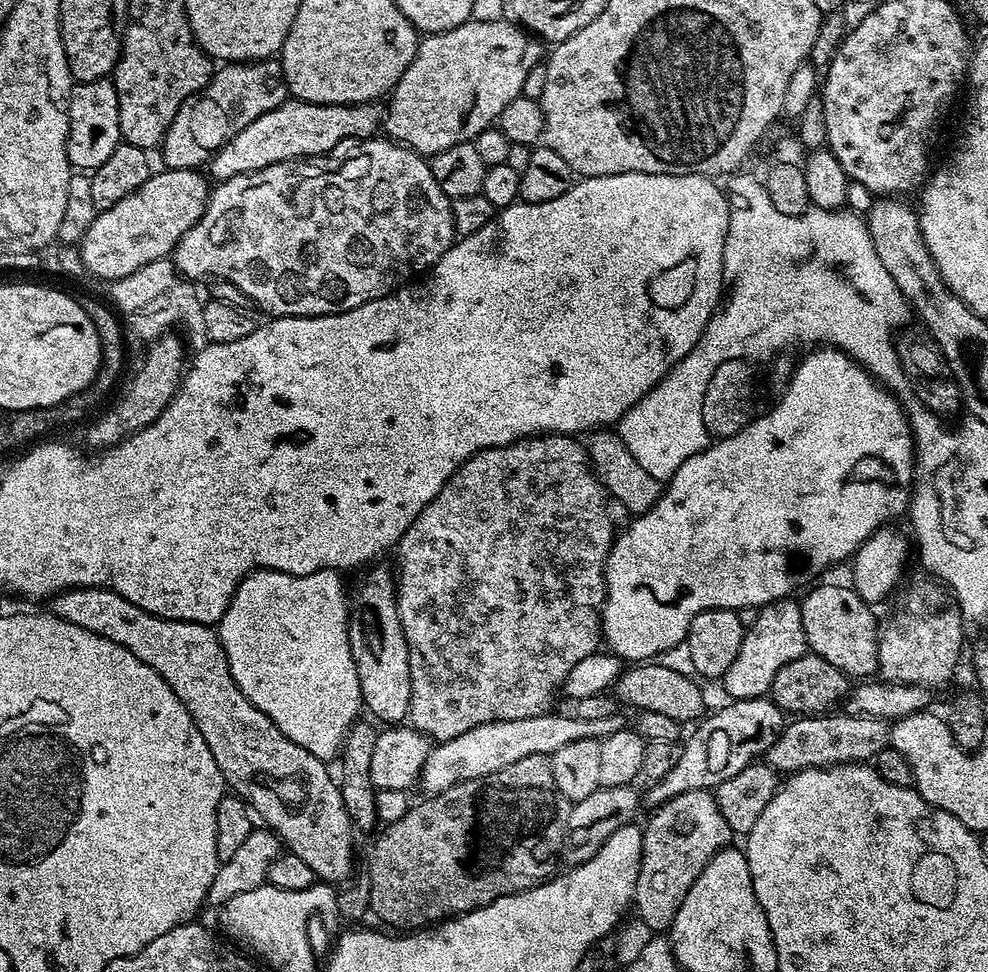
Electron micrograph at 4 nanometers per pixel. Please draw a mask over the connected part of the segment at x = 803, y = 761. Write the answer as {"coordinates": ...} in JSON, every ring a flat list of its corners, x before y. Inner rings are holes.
{"coordinates":[[804,714,792,718,780,731,780,736,766,753,766,762,780,774,800,772,803,768,828,768,831,764,859,764,871,761,889,747,890,728,873,716,828,716,832,714]]}

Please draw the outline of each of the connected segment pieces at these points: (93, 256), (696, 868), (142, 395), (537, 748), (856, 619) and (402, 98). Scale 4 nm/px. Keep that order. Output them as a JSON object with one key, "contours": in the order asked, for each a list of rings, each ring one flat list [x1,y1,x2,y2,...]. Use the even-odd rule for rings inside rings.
{"contours":[[[165,167,163,171,153,171,148,180,142,182,138,190,126,194,122,202,97,211,78,245,80,263,85,269,111,282,175,253,182,234,186,234,206,210,210,184,206,176,204,181,203,171,194,168]],[[690,790,686,794,678,794,659,805,653,812,656,813,649,818,648,825,643,825,642,828,642,862,632,898,634,912,636,908,635,915,639,920,646,922,646,926,650,926,653,933,664,934,671,929,674,914,678,914,682,898,686,898,690,886,694,886,694,878,698,878,698,874,706,870,706,862,710,862,710,858,714,858,714,854,718,854,720,848,729,847,731,840,728,839,733,839,734,834,726,818,722,818,722,810,718,810,715,795,708,790]],[[165,334,157,336,147,345,144,352,144,361,132,380,132,385,124,392,124,397,112,408,112,416,104,416,97,424,88,428,89,449,103,450,119,444,121,440,127,440,133,432,142,430,147,424,154,421,166,410,166,406,176,396,176,392,182,383,182,373,186,368,186,356,184,360,184,348,186,344,179,335]],[[551,712,536,715,534,718,495,720,476,726,465,734,458,734,458,738,439,741,428,749,428,757,420,771,419,787,424,787,428,796,437,796,439,792,450,790,450,786,458,786,462,782,496,773,521,758,551,756,570,742,601,740,628,726,628,720,620,712,608,718,594,719,578,719,572,714,557,714]],[[819,584,809,587,803,593,804,600,799,601,802,610,802,626,811,655,826,658,830,666,838,666,838,670,842,670,849,678,875,677,878,672,878,646,880,645,880,632,878,627,876,628,876,616,872,613,875,611,851,586,843,588,840,584]],[[470,19,454,30,425,35,417,43,414,62,406,66,406,74,390,93,383,131,425,158,475,140,482,130,499,121,502,110,514,98,521,96,526,76,541,63,540,47,537,37,506,19]]]}

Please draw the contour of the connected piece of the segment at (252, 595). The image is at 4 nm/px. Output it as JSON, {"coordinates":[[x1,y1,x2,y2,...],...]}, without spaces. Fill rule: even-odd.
{"coordinates":[[269,568,255,569,238,586,230,606,226,606,226,614,222,614,218,625,220,645,226,654,230,674,234,678,234,682,238,682,238,690,242,690,242,694,246,694,246,698,250,698,250,702,254,706,258,706,258,710,262,710,262,714,266,714,266,718,270,718,270,722,274,722,274,726,278,726,278,730,282,730,282,734,286,734,286,738,290,738,290,742,298,742,298,746,302,746,302,750,310,750,310,754,314,754,314,758,325,762,332,762,332,759,334,761,337,759,345,736,354,723,353,717,350,718,348,715,356,707,359,709,362,704,358,670,354,666,354,658,350,650,350,638,348,637,350,612,346,607,346,592,344,596,344,584,340,581,340,576,341,573,335,568,323,568,314,574,302,574,301,576,275,572]]}

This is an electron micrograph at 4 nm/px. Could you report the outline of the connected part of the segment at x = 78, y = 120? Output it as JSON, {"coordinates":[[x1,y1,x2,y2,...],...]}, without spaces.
{"coordinates":[[105,78,77,83,72,89,72,97,68,100,68,141,66,154,76,170,94,170,114,154,114,150,122,143,118,126,118,94,114,90,111,79]]}

